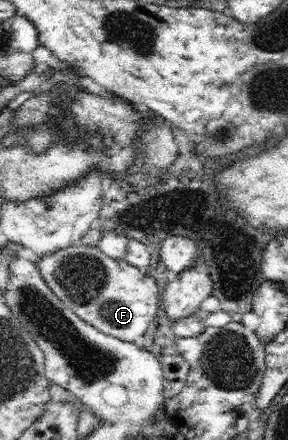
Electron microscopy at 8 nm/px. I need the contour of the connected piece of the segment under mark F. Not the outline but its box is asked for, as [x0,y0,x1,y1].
[36,246,159,342]

